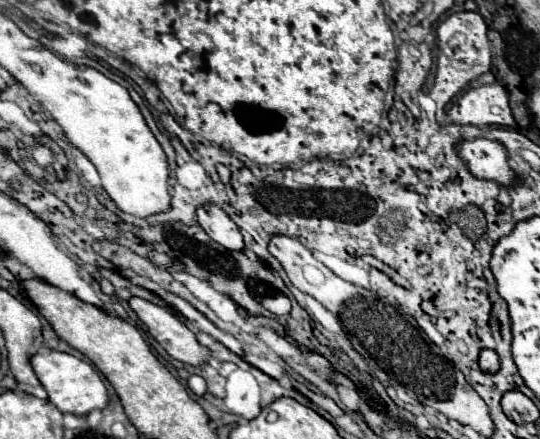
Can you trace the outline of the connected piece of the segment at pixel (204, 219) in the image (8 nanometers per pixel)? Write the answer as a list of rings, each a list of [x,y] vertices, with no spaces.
[[[206,202],[196,208],[196,220],[204,228],[204,232],[222,244],[228,250],[242,250],[244,242],[238,226],[230,220],[230,216],[216,204]]]

